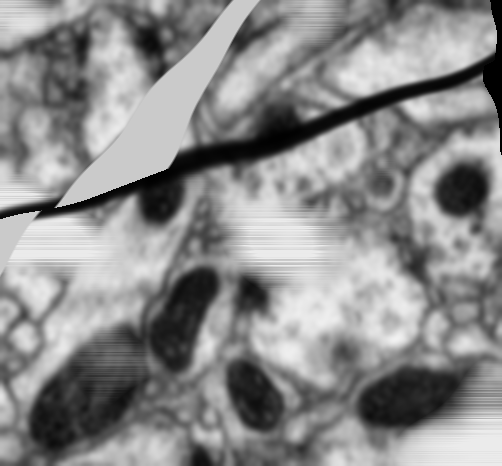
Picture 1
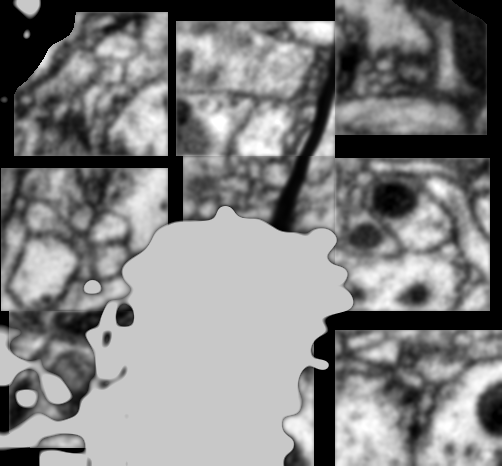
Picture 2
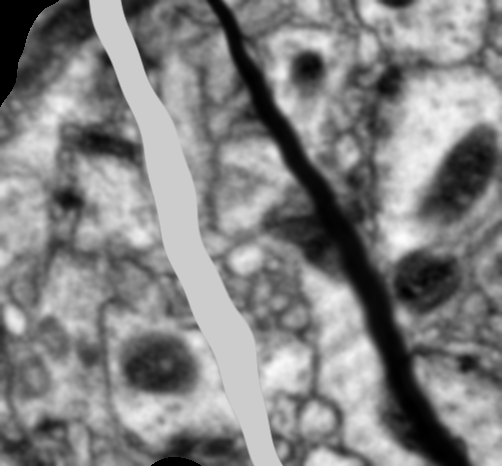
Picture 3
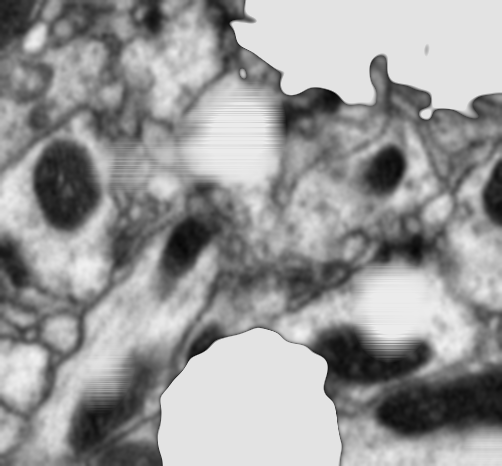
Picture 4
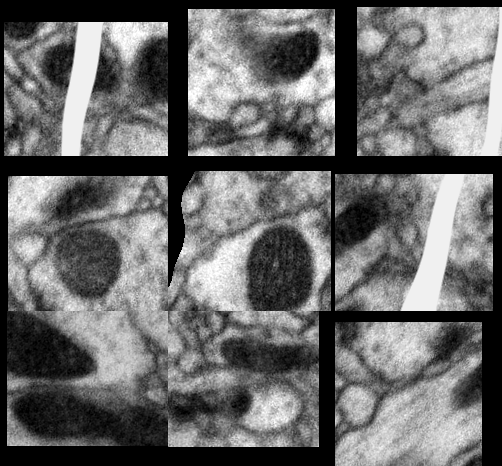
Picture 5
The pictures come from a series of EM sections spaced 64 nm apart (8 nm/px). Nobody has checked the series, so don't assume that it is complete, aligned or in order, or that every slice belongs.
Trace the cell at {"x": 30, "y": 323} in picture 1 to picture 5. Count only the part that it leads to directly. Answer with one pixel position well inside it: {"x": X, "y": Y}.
{"x": 359, "y": 405}

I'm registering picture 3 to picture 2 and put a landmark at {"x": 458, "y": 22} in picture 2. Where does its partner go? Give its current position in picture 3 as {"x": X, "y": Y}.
{"x": 53, "y": 40}

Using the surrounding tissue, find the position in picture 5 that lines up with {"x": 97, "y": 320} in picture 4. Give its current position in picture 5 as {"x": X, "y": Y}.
{"x": 394, "y": 404}

